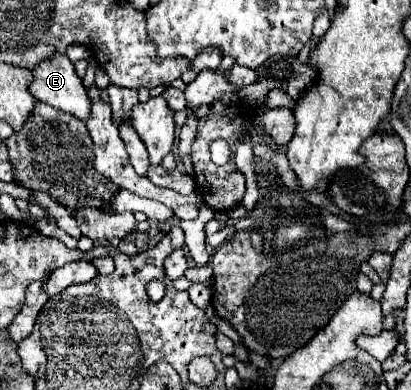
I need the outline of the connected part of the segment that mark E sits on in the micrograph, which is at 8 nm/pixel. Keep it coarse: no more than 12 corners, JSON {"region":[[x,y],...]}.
{"region":[[66,55],[34,69],[30,93],[88,121],[92,101]]}

